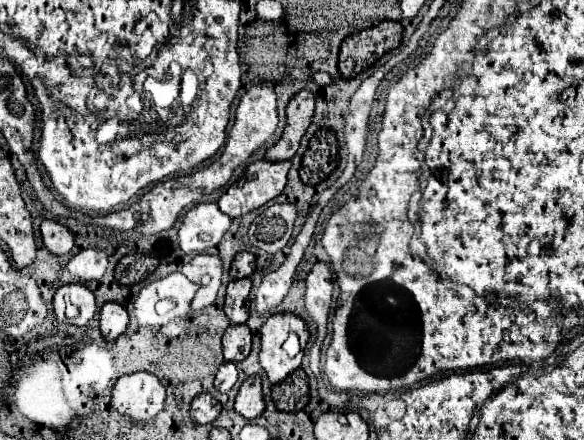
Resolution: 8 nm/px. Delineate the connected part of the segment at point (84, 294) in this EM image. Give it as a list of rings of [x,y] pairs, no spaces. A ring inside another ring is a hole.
[[[80,283],[64,285],[64,287],[58,289],[58,293],[56,293],[56,297],[54,297],[54,313],[56,313],[56,317],[58,317],[60,321],[74,323],[74,325],[86,325],[86,323],[96,315],[96,297],[94,297],[94,293],[92,293],[88,287],[80,285]],[[66,295],[70,295],[72,303],[76,303],[78,309],[80,309],[78,317],[74,317],[74,319],[66,319],[66,317],[64,317],[64,309],[66,309],[64,297],[66,297]]]

